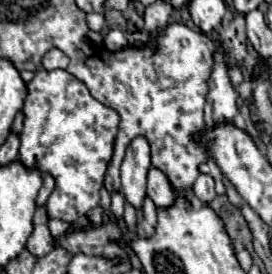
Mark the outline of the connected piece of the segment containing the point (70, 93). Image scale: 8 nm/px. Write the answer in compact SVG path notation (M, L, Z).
M43 68L27 84L23 114L25 128L21 132L19 158L25 166L35 166L43 174L51 174L57 182L47 200L49 218L71 222L73 228L89 226L85 214L99 206L99 190L113 154L119 114L97 102L87 92L87 86L67 70Z

